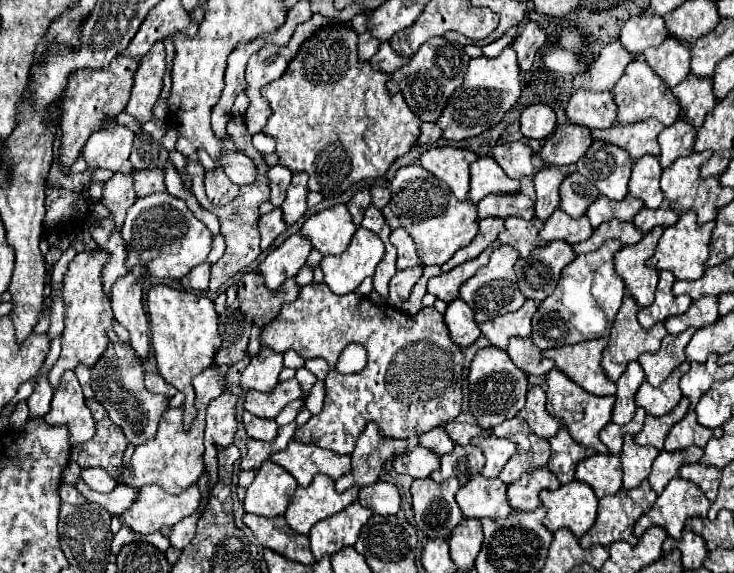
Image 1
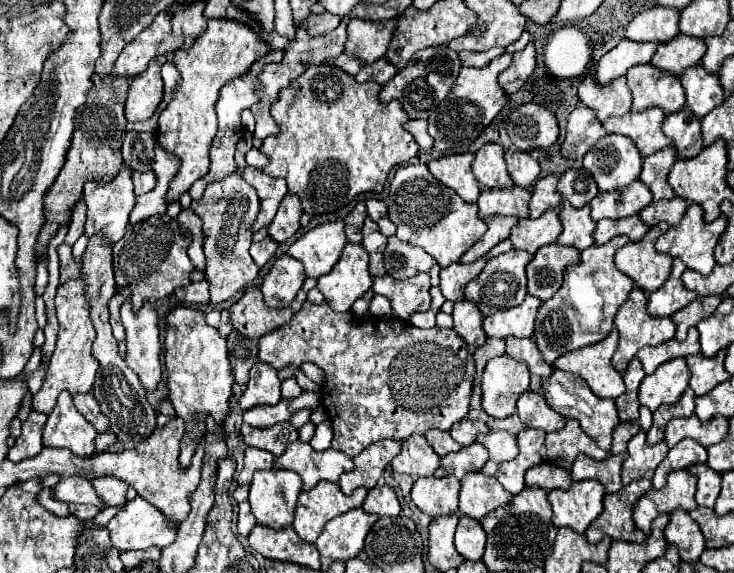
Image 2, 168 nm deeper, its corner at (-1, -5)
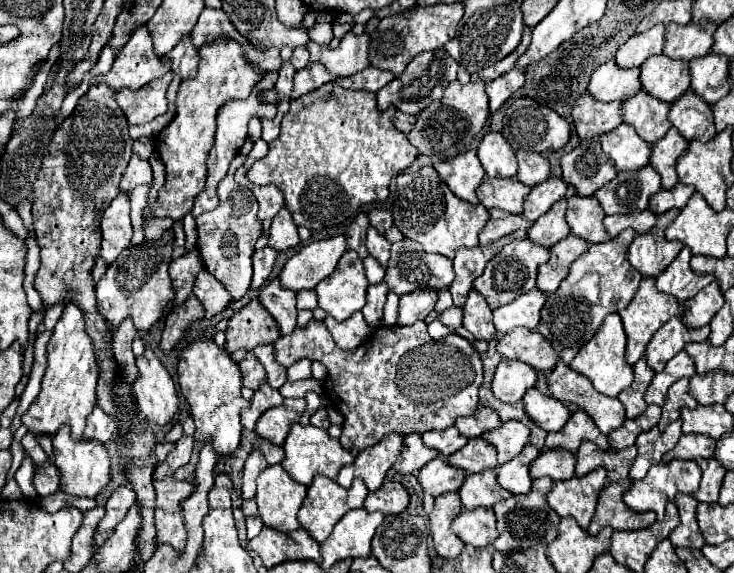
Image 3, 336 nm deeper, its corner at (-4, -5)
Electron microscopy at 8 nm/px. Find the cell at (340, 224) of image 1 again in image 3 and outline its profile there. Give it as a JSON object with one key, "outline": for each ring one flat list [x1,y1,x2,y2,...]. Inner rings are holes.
{"outline":[[343,235,303,245,301,251,295,253,281,271,283,287,291,291,317,287,319,281,323,281,329,273,333,273,345,249,347,245]]}

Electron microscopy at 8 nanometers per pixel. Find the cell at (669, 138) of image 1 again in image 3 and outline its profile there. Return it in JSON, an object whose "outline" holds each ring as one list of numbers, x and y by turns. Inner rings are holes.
{"outline":[[687,91,681,99,677,99,669,111,671,125,687,141,697,139,701,143,707,143,707,139,713,139,715,135,715,125,711,117,711,105,699,99,693,91]]}

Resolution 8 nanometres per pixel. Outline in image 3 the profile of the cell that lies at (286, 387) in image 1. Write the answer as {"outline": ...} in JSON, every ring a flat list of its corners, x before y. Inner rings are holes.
{"outline":[[285,399,283,405,265,411,265,415,257,421,255,433,275,445,281,445,285,441,285,435,289,435,289,427,297,423,303,413,305,399]]}

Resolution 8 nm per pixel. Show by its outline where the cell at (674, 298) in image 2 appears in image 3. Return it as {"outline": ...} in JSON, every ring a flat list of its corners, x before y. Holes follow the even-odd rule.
{"outline":[[683,247,677,259,657,277,657,289,673,295,679,303,685,303,713,281,713,275,695,275,689,267,689,259,689,247]]}

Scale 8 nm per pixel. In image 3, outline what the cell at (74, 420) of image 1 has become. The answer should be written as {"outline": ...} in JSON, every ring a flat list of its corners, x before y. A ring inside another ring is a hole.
{"outline":[[59,427,53,435,55,465,61,469,61,489,75,497,95,497,109,483,109,453,105,445,91,439,73,439,69,427]]}

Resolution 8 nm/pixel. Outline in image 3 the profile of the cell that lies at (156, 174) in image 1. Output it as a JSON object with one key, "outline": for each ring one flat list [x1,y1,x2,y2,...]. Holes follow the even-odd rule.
{"outline":[[137,155,131,157,129,165,127,165,127,171,123,173,123,179,121,179,121,189,123,191,133,191,135,187,139,185,149,185,153,181,153,173,151,173,151,167,147,161,139,159]]}

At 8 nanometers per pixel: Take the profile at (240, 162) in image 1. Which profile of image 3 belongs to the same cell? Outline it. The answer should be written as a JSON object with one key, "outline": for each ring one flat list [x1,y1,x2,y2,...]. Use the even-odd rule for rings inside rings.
{"outline":[[267,71,267,73,263,75,263,79,255,85,255,89,251,91,249,99,229,101,229,103,225,103,225,105,219,109,219,113,217,113,215,145,213,145,213,149,209,151,209,161,207,161,207,169,209,169,207,185,205,185,205,189,197,195,197,199,195,199,195,205,193,205,193,215,195,215,195,217,217,207,217,201,219,201,219,199,217,199,217,193,215,193,217,183,227,175,231,159,233,159,233,157,239,153,239,149,243,147,243,143,245,143,245,139,247,139,247,123,249,123,249,119,251,119,253,115,257,115,257,117,269,117,269,119,275,117,275,105,273,105,273,103,265,103,265,101,261,99,261,95,263,95,267,89,271,89,271,87,275,85,275,81,277,81,277,73,275,73,275,71]]}

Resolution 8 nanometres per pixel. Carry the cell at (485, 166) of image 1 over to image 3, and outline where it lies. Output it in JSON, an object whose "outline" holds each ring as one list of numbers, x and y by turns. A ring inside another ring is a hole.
{"outline":[[487,133,477,149,479,161,487,173,487,177,517,177,517,159,515,151,501,133]]}

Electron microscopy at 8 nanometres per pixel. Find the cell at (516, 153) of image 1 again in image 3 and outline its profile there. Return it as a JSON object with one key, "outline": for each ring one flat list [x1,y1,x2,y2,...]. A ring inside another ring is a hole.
{"outline":[[517,151,517,161,519,161,519,173,517,179,523,185,535,187,537,183,545,181,549,177,549,161,533,151]]}

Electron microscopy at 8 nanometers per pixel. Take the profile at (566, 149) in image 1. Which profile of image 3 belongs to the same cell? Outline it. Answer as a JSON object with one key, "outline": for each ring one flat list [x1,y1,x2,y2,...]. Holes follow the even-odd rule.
{"outline":[[587,91,577,99,573,107,573,123,579,139,595,139,619,127,621,119,621,101,597,103]]}

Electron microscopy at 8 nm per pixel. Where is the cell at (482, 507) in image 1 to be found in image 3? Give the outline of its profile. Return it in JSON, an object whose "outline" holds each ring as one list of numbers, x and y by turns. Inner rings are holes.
{"outline":[[487,469,487,471,481,471,481,473,467,475,463,487,459,489,459,495,461,495,463,507,469,509,469,511,475,511,479,507,493,509,495,503,511,497,509,491,499,487,495,469]]}

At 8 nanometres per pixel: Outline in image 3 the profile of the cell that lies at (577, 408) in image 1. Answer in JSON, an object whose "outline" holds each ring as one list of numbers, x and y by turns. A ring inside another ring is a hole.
{"outline":[[561,361,547,377,547,387,553,399,583,409,603,435,609,435,625,421,625,409,619,399,601,395,599,391,595,391,587,377,575,373]]}

